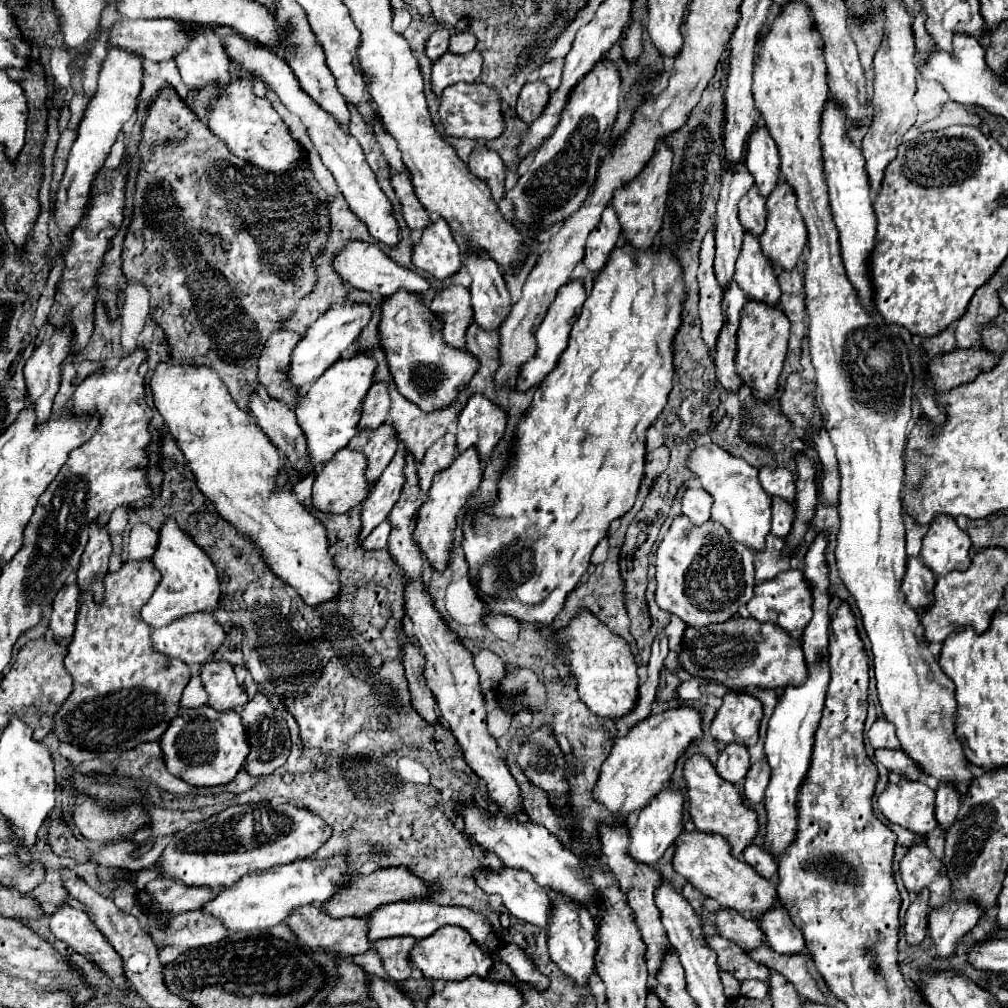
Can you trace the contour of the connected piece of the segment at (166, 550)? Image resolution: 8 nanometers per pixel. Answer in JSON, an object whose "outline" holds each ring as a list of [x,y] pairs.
{"outline":[[[167,517],[159,529],[159,545],[151,555],[151,563],[161,573],[161,583],[157,585],[151,601],[141,609],[141,617],[149,627],[157,629],[183,615],[217,607],[221,589],[213,561],[209,561],[209,555],[197,547],[189,533],[181,531],[171,517]]]}

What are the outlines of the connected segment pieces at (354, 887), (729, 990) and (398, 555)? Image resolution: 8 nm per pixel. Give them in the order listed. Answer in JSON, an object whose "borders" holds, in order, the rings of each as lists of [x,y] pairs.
{"borders":[[[[387,867],[387,869],[377,869],[369,875],[351,875],[349,881],[343,885],[343,889],[339,889],[329,901],[321,903],[321,909],[325,909],[331,917],[367,917],[373,909],[377,909],[379,905],[385,903],[395,903],[395,901],[407,901],[411,897],[425,897],[427,895],[427,885],[411,875],[405,867]]],[[[721,971],[721,983],[723,983],[723,987],[725,987],[725,997],[727,997],[727,999],[733,999],[733,997],[739,995],[741,983],[739,983],[735,977],[731,977],[731,973]]],[[[407,453],[405,459],[405,485],[401,489],[401,497],[397,501],[397,505],[393,507],[393,511],[389,513],[389,521],[393,525],[393,533],[389,533],[389,545],[387,551],[393,559],[393,563],[399,567],[399,571],[403,573],[403,581],[405,581],[405,615],[411,619],[413,627],[411,627],[411,635],[419,641],[419,647],[427,659],[425,663],[425,683],[429,685],[443,721],[449,723],[457,743],[463,749],[465,761],[467,765],[475,771],[477,777],[485,779],[487,783],[487,793],[489,799],[493,803],[499,805],[499,809],[503,811],[511,811],[509,817],[517,817],[519,813],[523,813],[523,805],[521,805],[521,793],[517,789],[515,779],[509,773],[509,767],[497,747],[497,741],[489,735],[487,725],[485,725],[485,699],[483,699],[483,691],[479,685],[479,675],[473,667],[473,655],[465,649],[465,645],[461,643],[459,635],[455,631],[449,629],[447,621],[441,617],[441,613],[435,609],[435,603],[425,587],[423,581],[423,559],[419,549],[415,547],[413,541],[413,529],[415,529],[415,521],[417,521],[417,511],[423,503],[423,497],[419,493],[419,479],[417,479],[417,465],[415,465],[415,457],[411,453]]]]}

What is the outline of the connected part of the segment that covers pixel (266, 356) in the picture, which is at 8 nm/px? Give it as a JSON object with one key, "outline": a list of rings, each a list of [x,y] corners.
{"outline":[[[279,329],[269,335],[259,355],[259,385],[267,389],[267,393],[275,399],[281,399],[289,409],[295,409],[301,395],[291,389],[285,381],[285,371],[289,367],[289,357],[293,347],[297,345],[299,335],[289,329]]]}

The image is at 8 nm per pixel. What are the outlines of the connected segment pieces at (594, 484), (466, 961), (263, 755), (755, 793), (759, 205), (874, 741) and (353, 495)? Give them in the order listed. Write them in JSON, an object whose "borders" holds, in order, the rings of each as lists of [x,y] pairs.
{"borders":[[[[629,243],[613,249],[609,261],[597,273],[589,297],[585,293],[585,285],[583,285],[581,279],[569,279],[569,283],[559,289],[555,301],[551,303],[551,307],[547,311],[547,317],[543,319],[543,323],[539,325],[539,329],[535,333],[535,337],[537,337],[535,359],[527,361],[521,367],[521,379],[517,381],[517,391],[527,391],[527,389],[539,385],[545,379],[539,385],[531,407],[523,413],[523,417],[519,421],[517,439],[515,439],[515,457],[509,461],[509,467],[503,471],[503,477],[499,481],[499,497],[497,497],[495,505],[489,507],[487,511],[477,511],[475,517],[473,517],[475,527],[465,527],[465,531],[463,531],[463,535],[465,535],[463,551],[465,551],[467,563],[471,567],[471,583],[477,591],[479,599],[491,611],[511,615],[519,621],[533,621],[533,623],[539,623],[539,625],[551,625],[553,617],[563,609],[561,605],[565,603],[567,593],[571,589],[575,589],[581,575],[587,571],[591,551],[607,535],[609,523],[619,519],[621,515],[625,515],[633,507],[635,495],[637,495],[639,485],[645,477],[645,441],[647,441],[645,433],[651,427],[651,423],[655,421],[655,417],[667,405],[667,397],[673,389],[673,375],[675,375],[675,369],[673,369],[673,337],[677,335],[677,329],[681,327],[681,305],[685,305],[685,283],[683,283],[683,277],[681,277],[681,265],[677,265],[677,261],[673,261],[673,253],[669,253],[669,249],[653,249],[653,247],[633,249]]],[[[445,925],[437,929],[437,933],[423,939],[417,947],[413,947],[413,953],[409,955],[415,969],[423,973],[425,979],[443,979],[443,981],[463,981],[471,975],[487,977],[493,967],[493,959],[483,949],[477,949],[477,943],[465,929],[455,925]]],[[[257,693],[241,711],[241,719],[243,725],[247,729],[247,741],[249,741],[249,755],[245,759],[245,771],[253,777],[261,777],[261,775],[271,775],[277,767],[281,767],[287,757],[289,757],[289,749],[291,749],[291,739],[289,739],[289,729],[287,723],[283,721],[283,717],[277,715],[277,711],[273,709],[271,701],[263,695]]],[[[765,759],[751,765],[751,769],[745,777],[745,787],[743,787],[743,797],[749,803],[761,803],[763,801],[763,793],[765,793],[767,783],[769,783],[769,773],[771,773],[771,769],[769,769]]],[[[753,185],[745,197],[739,201],[739,221],[743,227],[755,235],[761,235],[765,229],[765,219],[767,219],[767,207],[765,207],[765,197],[757,193],[757,187]]],[[[885,717],[877,719],[873,723],[873,727],[869,729],[867,733],[869,737],[869,743],[879,749],[879,747],[889,747],[889,749],[897,749],[899,747],[899,741],[897,741],[897,735],[895,735],[895,729],[893,729],[893,723],[889,723]]],[[[341,449],[335,453],[335,457],[325,463],[325,467],[315,475],[315,483],[313,483],[313,507],[317,511],[325,511],[325,513],[345,513],[351,507],[357,507],[367,495],[369,489],[373,487],[373,483],[369,483],[365,479],[365,455],[363,453],[355,453],[351,449]]]]}

